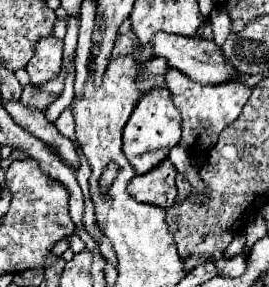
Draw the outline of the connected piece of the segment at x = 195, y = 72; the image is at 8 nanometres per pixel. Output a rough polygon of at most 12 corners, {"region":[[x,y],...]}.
{"region":[[155,33],[157,57],[197,83],[235,77],[209,39]]}

